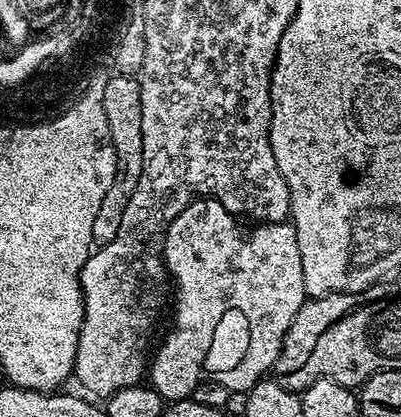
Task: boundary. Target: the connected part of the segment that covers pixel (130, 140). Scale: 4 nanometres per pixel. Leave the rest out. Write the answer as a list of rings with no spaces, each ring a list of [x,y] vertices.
[[[115,73],[104,88],[104,120],[108,120],[108,136],[116,152],[116,176],[108,196],[104,196],[96,220],[92,224],[92,240],[95,247],[108,244],[120,229],[120,216],[128,208],[128,200],[140,180],[140,168],[144,168],[144,132],[142,131],[142,113],[140,112],[140,81],[128,74]]]

